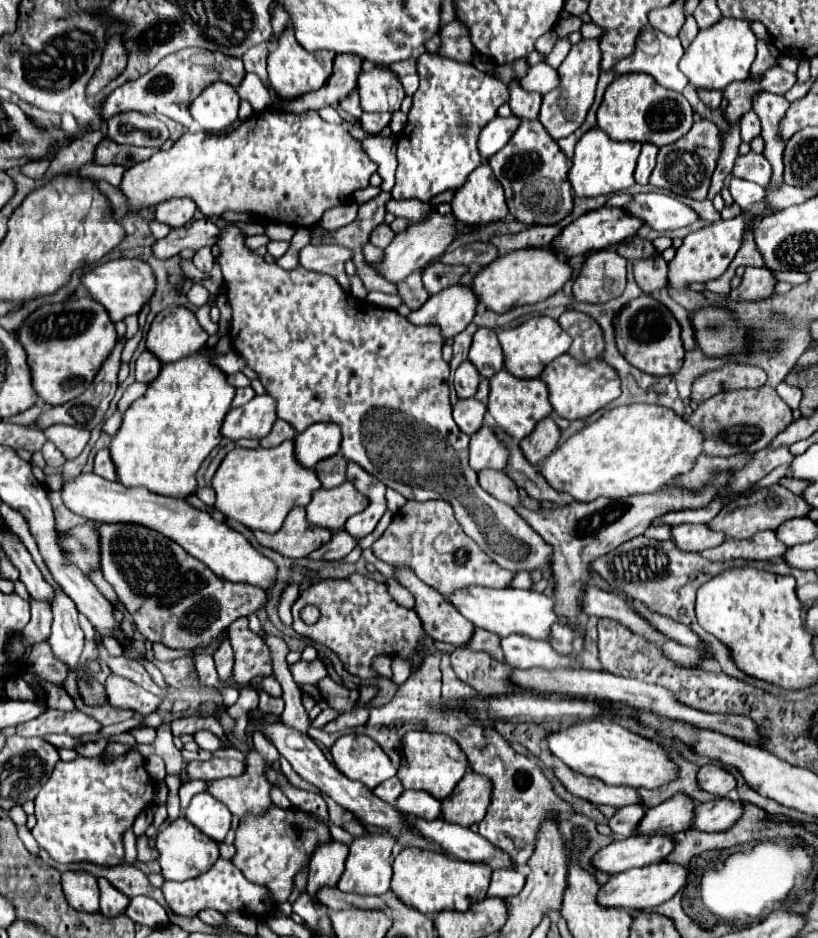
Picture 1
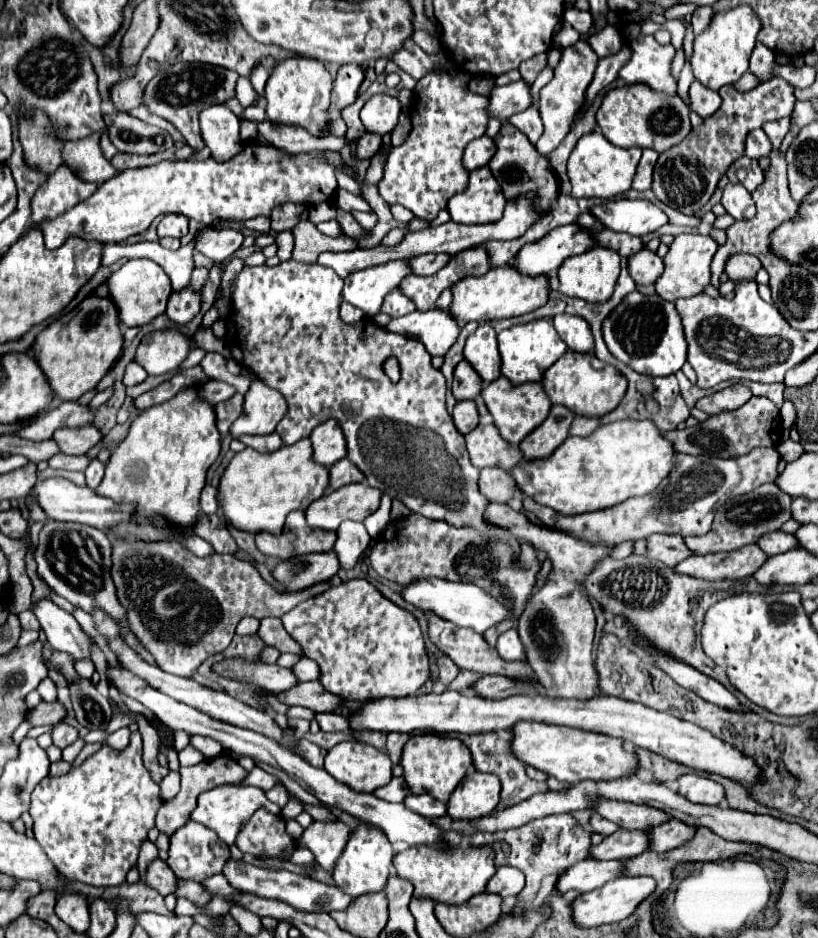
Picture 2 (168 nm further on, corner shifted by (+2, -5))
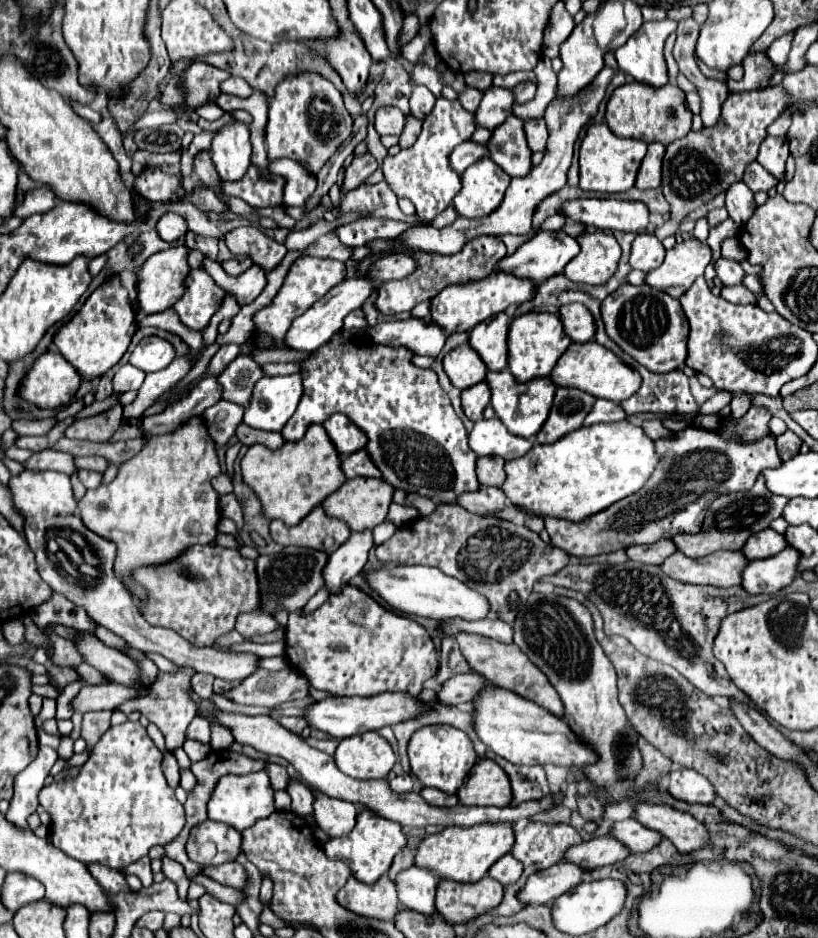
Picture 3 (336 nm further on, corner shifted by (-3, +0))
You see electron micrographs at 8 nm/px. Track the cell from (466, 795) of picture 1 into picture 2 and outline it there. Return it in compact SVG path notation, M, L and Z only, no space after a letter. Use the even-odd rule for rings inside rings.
M470 771L450 795L448 815L454 819L478 819L494 811L498 801L500 779L492 773Z

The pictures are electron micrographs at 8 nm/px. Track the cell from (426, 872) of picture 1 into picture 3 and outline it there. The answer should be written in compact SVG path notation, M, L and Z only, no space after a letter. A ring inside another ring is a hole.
M477 824L471 828L451 826L419 842L415 854L415 866L435 872L441 880L471 884L471 882L479 882L487 874L487 870L511 850L513 842L515 836L509 824Z

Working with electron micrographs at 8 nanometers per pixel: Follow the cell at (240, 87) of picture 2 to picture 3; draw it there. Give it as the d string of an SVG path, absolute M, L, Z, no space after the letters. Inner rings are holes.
M233 76L221 84L221 92L235 94L239 98L247 98L253 94L253 90L249 90L249 82L245 82L243 78L233 78Z

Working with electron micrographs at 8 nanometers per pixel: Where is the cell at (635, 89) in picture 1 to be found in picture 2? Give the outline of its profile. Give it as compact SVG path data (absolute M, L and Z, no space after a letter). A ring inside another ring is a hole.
M622 85L610 89L602 105L598 109L598 127L602 135L616 147L640 147L640 149L654 149L658 153L666 151L668 147L680 143L690 133L690 119L688 119L688 105L678 95L664 95L656 93L644 85Z

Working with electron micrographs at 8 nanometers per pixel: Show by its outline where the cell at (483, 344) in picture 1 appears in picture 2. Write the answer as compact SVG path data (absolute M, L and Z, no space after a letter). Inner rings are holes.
M480 323L474 333L468 335L464 357L478 371L484 383L490 383L500 377L500 355L496 333L490 323Z

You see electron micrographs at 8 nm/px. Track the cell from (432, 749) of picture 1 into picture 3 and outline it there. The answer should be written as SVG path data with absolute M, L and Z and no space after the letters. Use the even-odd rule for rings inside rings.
M439 724L439 726L425 726L411 736L409 760L411 770L423 788L431 786L447 794L455 794L457 788L463 784L465 776L469 774L469 770L473 768L473 764L477 762L477 754L465 732L447 724Z

